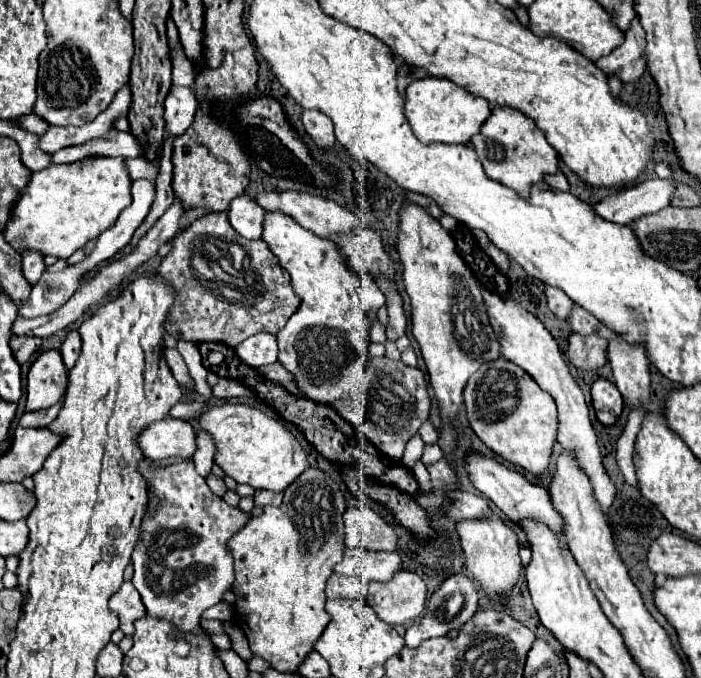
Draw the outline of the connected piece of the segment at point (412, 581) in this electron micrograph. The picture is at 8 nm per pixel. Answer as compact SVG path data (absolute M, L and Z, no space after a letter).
M398 572L390 582L368 582L364 600L388 624L416 620L426 606L426 584L414 572Z

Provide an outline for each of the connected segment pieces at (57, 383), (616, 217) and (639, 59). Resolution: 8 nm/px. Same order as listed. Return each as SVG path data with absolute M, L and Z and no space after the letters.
M44 350L28 372L26 412L46 410L66 396L68 370L58 350Z
M644 180L634 188L616 192L606 196L602 202L594 206L596 214L616 224L630 224L644 214L654 214L666 208L672 200L676 188L676 180Z
M638 16L630 22L626 30L626 40L614 48L608 56L596 60L596 64L608 74L616 74L622 82L638 80L646 70L646 32L638 20Z

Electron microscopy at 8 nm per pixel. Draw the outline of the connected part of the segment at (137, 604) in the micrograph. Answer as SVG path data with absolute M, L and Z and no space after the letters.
M124 582L122 588L110 598L110 610L116 612L120 620L120 630L126 636L134 634L134 620L146 616L146 606L142 606L142 598L132 582Z

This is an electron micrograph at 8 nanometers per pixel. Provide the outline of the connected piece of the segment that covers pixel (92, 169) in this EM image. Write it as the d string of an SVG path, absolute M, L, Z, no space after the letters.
M88 156L72 164L50 164L46 170L34 172L28 186L14 206L14 218L6 222L4 238L18 252L34 248L56 258L68 258L88 240L96 240L132 202L132 180L122 158Z

